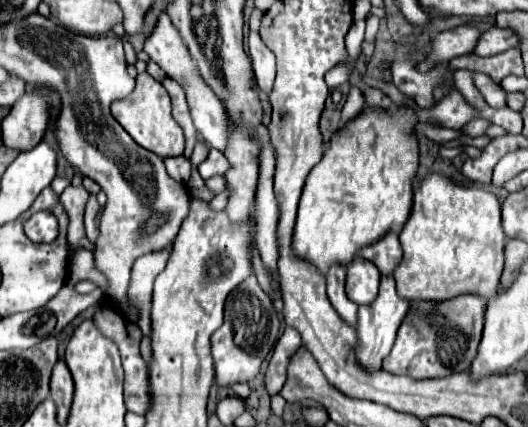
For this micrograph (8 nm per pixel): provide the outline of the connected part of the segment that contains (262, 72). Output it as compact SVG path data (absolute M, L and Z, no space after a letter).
M252 28L252 32L250 32L248 52L250 52L252 64L254 64L254 74L256 74L256 82L258 82L260 90L264 94L270 94L272 86L274 86L276 62L274 62L272 50L268 50L268 46L262 42L262 38L260 38L256 28Z

